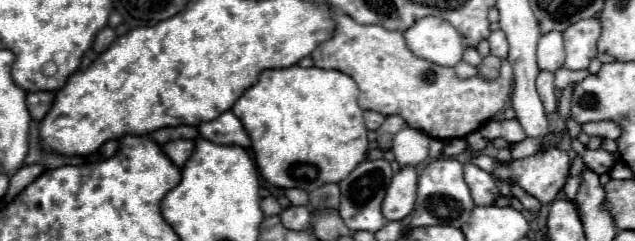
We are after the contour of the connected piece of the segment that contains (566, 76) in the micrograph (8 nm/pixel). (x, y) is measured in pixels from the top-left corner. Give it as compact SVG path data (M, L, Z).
M558 69L558 73L554 73L556 77L554 77L554 85L558 87L558 89L564 89L564 87L568 87L568 85L574 85L574 83L578 83L578 81L582 81L582 79L586 79L590 73L584 69L584 71L570 71L570 69Z

